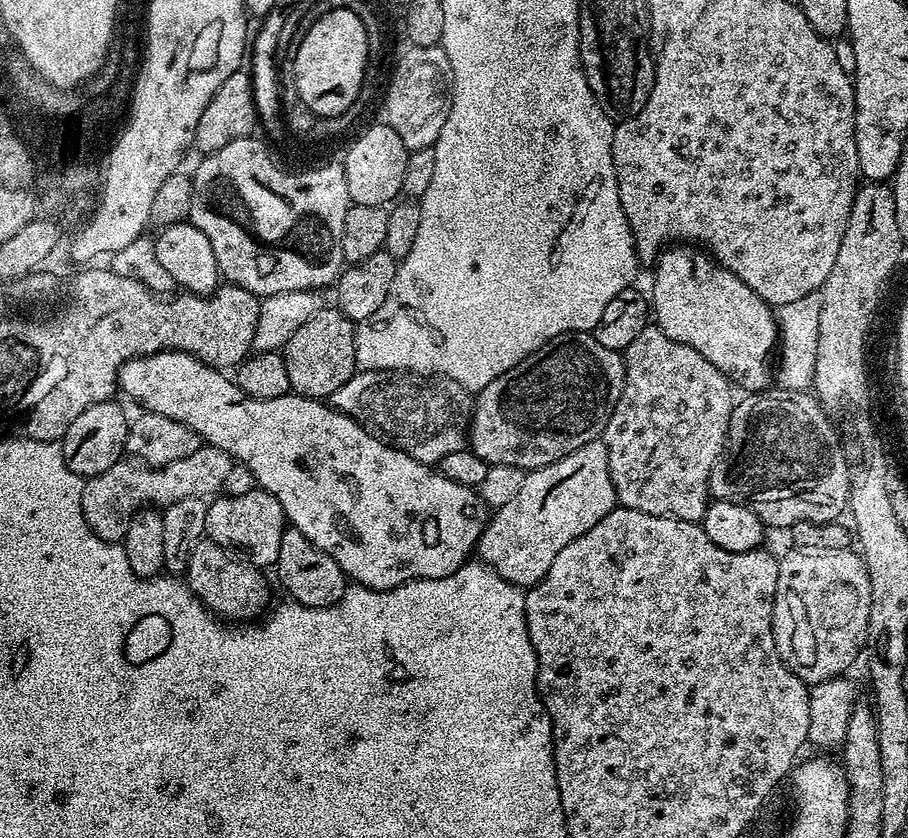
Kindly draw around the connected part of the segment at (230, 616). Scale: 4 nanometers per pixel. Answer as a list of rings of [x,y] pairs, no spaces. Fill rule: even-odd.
[[[205,538],[199,540],[194,546],[186,573],[188,588],[191,589],[193,595],[200,600],[206,609],[211,610],[217,617],[225,616],[228,619],[225,621],[255,621],[252,619],[268,604],[267,578],[260,573],[263,571],[251,562],[247,568],[240,568],[240,565],[244,562],[243,559],[239,559],[236,564],[232,564],[236,556],[231,552],[224,556],[228,549],[222,546],[212,548],[214,543],[213,540]]]

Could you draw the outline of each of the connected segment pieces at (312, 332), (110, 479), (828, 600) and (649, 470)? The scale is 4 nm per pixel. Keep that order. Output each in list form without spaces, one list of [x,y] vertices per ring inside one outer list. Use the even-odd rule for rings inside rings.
[[[326,306],[300,332],[284,343],[282,355],[286,374],[290,374],[292,392],[309,398],[335,397],[340,387],[356,375],[356,324],[348,321],[340,309]]]
[[[202,446],[194,450],[194,454],[178,458],[165,468],[153,468],[143,462],[131,463],[121,462],[102,474],[89,476],[79,489],[84,518],[92,532],[102,540],[123,541],[132,517],[149,506],[163,510],[186,498],[215,497],[223,489],[226,474],[234,461],[221,448]]]
[[[796,546],[793,547],[792,550],[793,552],[790,553],[788,557],[783,557],[783,559],[780,560],[780,583],[786,586],[786,588],[789,588],[788,604],[792,607],[793,614],[796,615],[792,620],[793,661],[791,660],[791,663],[799,669],[798,675],[805,684],[815,686],[827,680],[835,680],[841,674],[847,673],[844,671],[855,662],[856,655],[863,650],[864,644],[866,648],[866,645],[869,643],[870,633],[868,627],[870,626],[870,614],[872,613],[872,574],[868,565],[865,563],[863,555],[851,547],[844,549],[816,549]]]
[[[655,326],[644,328],[642,334],[638,334],[638,338],[634,338],[634,342],[630,342],[630,346],[623,349],[622,355],[624,358],[624,389],[612,407],[612,417],[608,419],[608,424],[602,433],[602,439],[610,458],[610,476],[616,486],[616,499],[623,507],[630,510],[642,510],[642,514],[654,514],[675,520],[703,521],[704,511],[707,510],[710,503],[712,472],[726,451],[728,427],[731,424],[732,412],[736,408],[737,397],[732,396],[733,381],[729,380],[723,372],[718,371],[713,364],[706,362],[706,358],[702,358],[698,350],[682,342],[676,342],[674,338],[670,338],[662,329]]]

